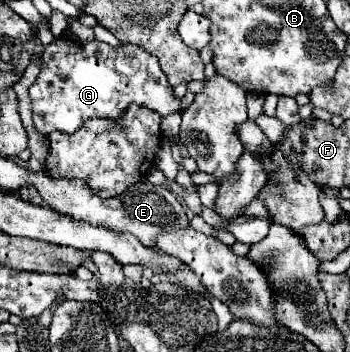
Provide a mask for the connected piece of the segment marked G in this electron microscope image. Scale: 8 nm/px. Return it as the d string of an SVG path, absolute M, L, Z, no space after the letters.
M56 39L52 45L44 47L42 71L30 87L30 99L34 127L40 135L52 131L74 133L90 117L118 121L130 103L144 105L162 117L180 111L180 99L172 95L172 87L168 85L158 59L132 43L110 47L98 41L80 45L72 39Z

